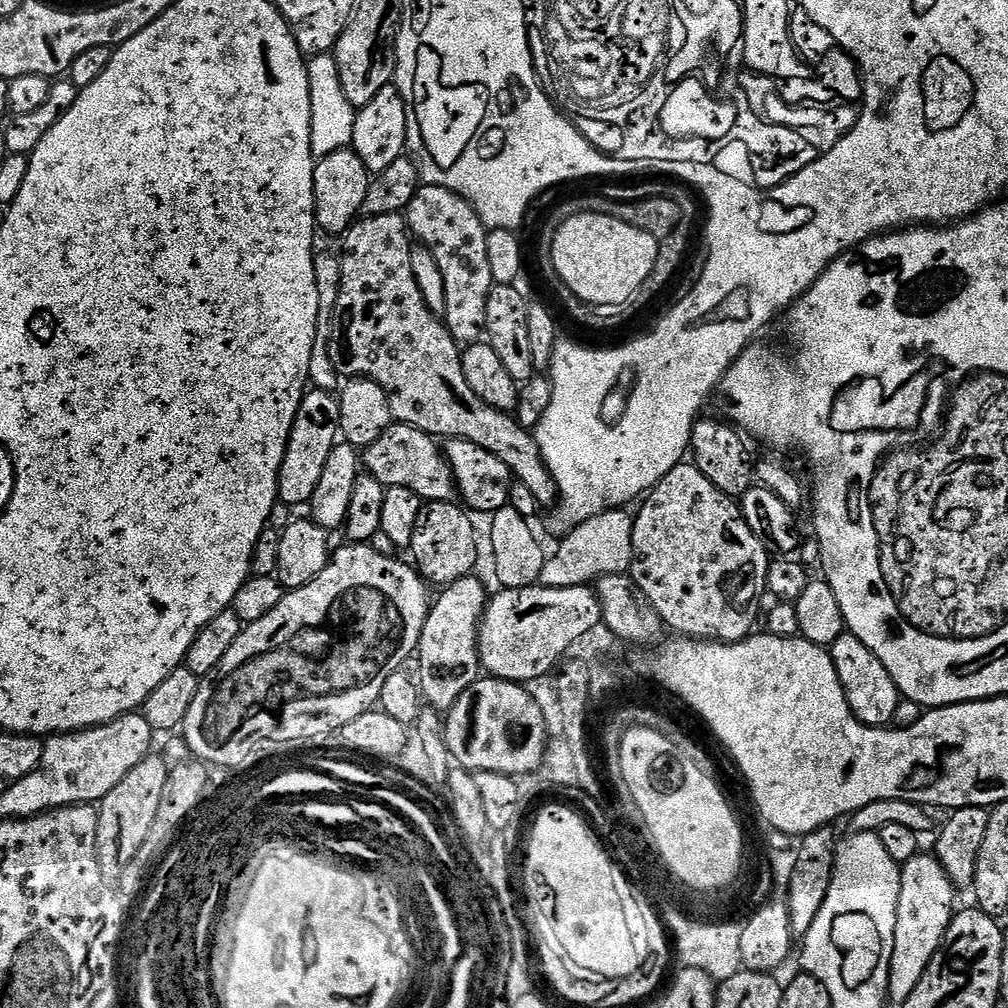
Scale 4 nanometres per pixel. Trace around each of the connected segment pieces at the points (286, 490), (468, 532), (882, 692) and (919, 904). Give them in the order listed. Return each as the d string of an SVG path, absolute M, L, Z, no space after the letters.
M313 387L305 391L290 430L286 454L282 458L282 470L278 478L278 500L291 506L307 505L318 482L322 470L329 461L330 452L334 450L340 436L340 401L322 389Z
M432 502L418 514L418 526L414 526L410 555L413 556L411 559L416 571L429 585L447 586L473 575L478 528L472 525L467 515L472 517L456 502Z
M845 634L830 645L832 661L838 670L838 678L842 682L842 690L846 694L846 702L850 710L870 728L882 728L891 725L896 718L896 711L901 702L900 689L894 678L882 666L882 662L865 646L858 637Z
M921 854L902 865L900 870L900 893L898 894L898 914L894 930L894 954L890 958L890 978L888 995L891 1003L903 1006L914 994L914 986L922 982L926 966L940 949L946 930L950 926L957 907L957 889L939 860L932 854Z

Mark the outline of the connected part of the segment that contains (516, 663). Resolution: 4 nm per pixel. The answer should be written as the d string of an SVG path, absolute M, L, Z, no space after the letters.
M576 585L573 588L552 589L541 586L531 588L504 588L488 601L479 624L480 663L489 677L510 680L527 685L527 680L540 680L552 667L565 659L572 644L581 643L592 631L601 627L600 597L591 587Z

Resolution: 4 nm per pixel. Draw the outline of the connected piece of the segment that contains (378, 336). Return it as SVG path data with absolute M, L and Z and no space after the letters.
M399 212L382 214L381 216L364 216L357 219L356 223L347 232L343 233L343 240L344 257L340 260L340 293L336 296L336 321L332 324L332 341L328 344L328 360L332 363L333 370L338 375L344 376L343 378L364 377L378 382L382 386L382 390L388 395L390 410L392 411L392 418L395 423L409 424L433 438L444 436L443 438L448 440L464 439L484 447L490 454L500 458L506 466L512 469L513 477L515 477L519 484L526 486L526 490L530 490L530 494L534 494L536 503L541 509L548 508L551 504L553 507L558 500L556 483L546 466L546 462L542 458L535 435L531 431L524 429L519 424L515 415L499 412L494 406L482 402L482 398L478 398L478 394L474 394L474 390L470 390L470 382L466 382L466 374L462 370L461 345L456 343L456 340L450 334L450 330L445 326L443 319L434 315L426 306L426 302L422 298L422 290L418 290L418 282L414 282L414 270L410 270L410 254L412 253L414 240L409 233L407 219Z

